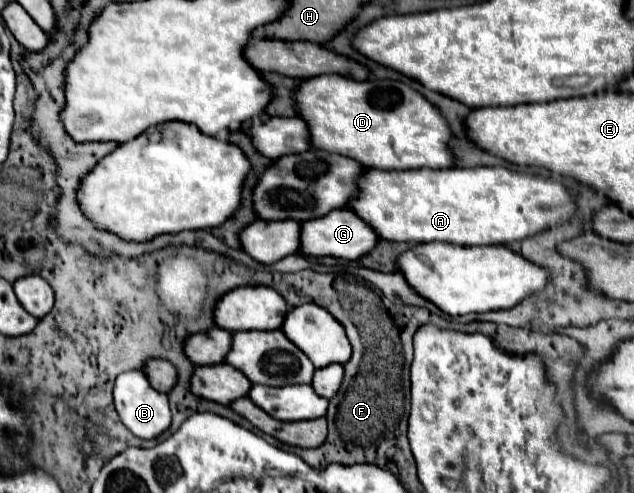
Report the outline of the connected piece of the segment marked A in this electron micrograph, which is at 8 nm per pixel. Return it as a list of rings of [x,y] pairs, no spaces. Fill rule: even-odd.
[[[504,166],[478,168],[446,168],[446,170],[366,170],[358,178],[358,192],[346,204],[386,242],[452,242],[458,246],[488,246],[510,244],[538,234],[558,222],[564,222],[574,212],[574,196],[556,180],[514,172]]]

